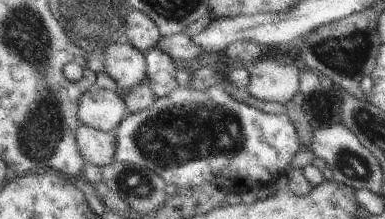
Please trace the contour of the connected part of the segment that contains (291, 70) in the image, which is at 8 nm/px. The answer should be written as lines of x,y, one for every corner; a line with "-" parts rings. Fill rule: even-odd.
259,59
250,67
250,84
246,89
263,101
286,104
299,91
300,70
289,59

